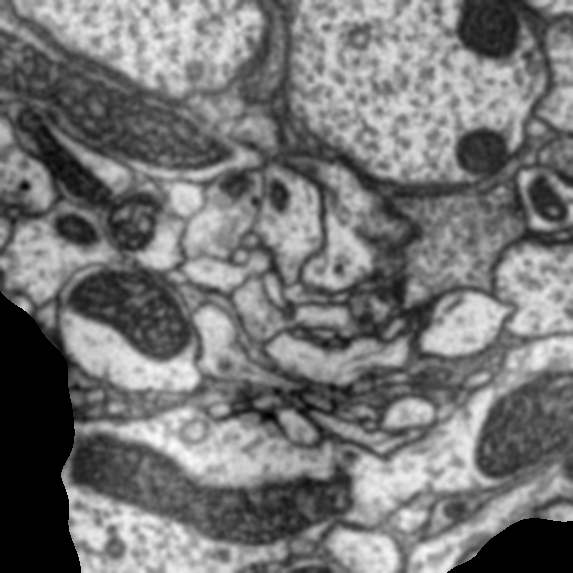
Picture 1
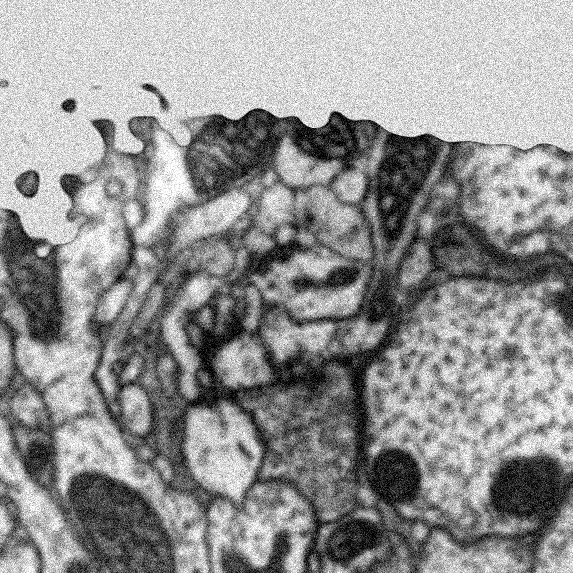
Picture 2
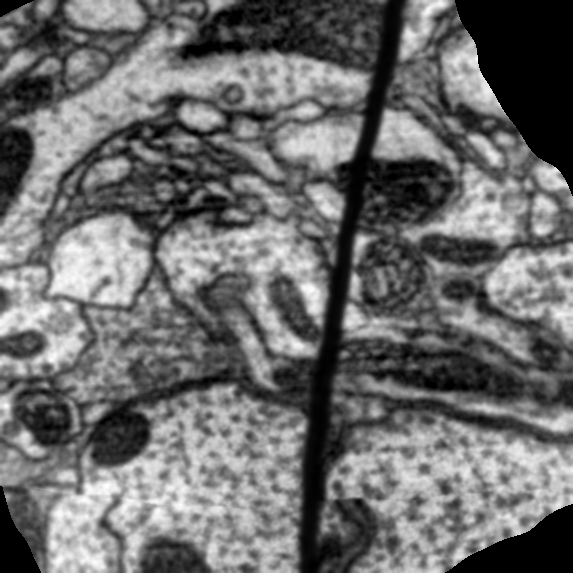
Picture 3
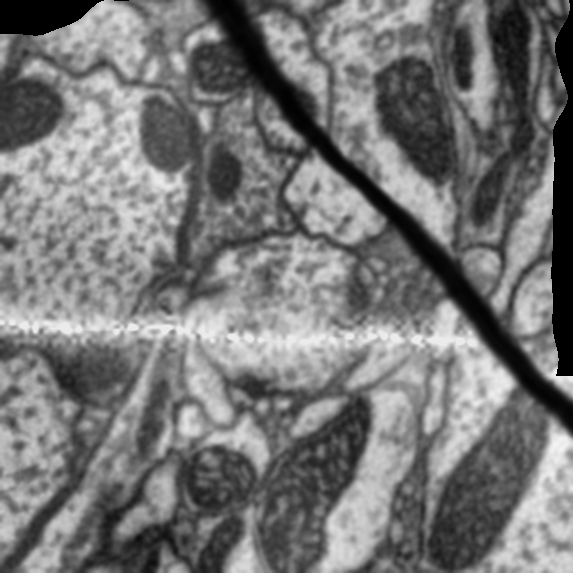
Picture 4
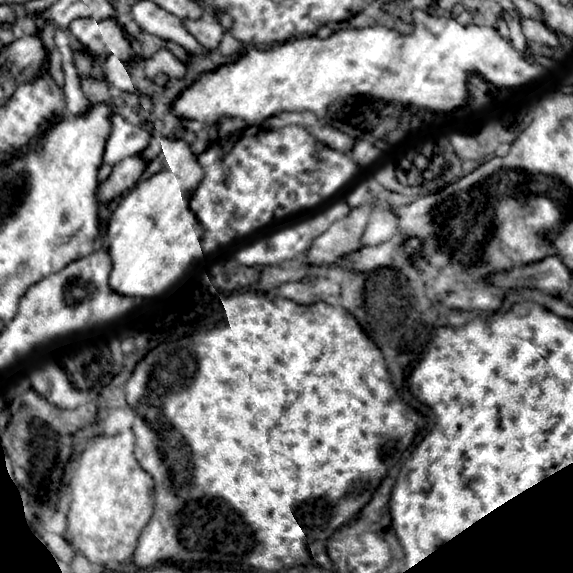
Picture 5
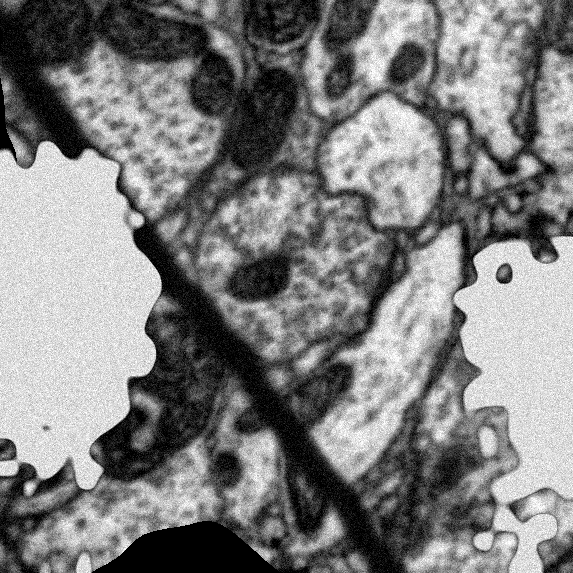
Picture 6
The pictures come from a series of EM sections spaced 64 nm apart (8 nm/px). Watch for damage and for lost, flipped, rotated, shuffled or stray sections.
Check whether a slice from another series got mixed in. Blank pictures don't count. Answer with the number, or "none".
none

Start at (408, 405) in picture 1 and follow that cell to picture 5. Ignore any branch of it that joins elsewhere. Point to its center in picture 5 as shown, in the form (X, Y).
(123, 176)

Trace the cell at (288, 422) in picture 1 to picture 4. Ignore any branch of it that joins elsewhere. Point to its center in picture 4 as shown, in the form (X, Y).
(450, 313)

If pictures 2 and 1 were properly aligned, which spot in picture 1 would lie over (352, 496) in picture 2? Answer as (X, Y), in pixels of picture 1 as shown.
(501, 194)

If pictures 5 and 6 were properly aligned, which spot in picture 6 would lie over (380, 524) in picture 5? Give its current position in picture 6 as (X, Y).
(13, 113)

